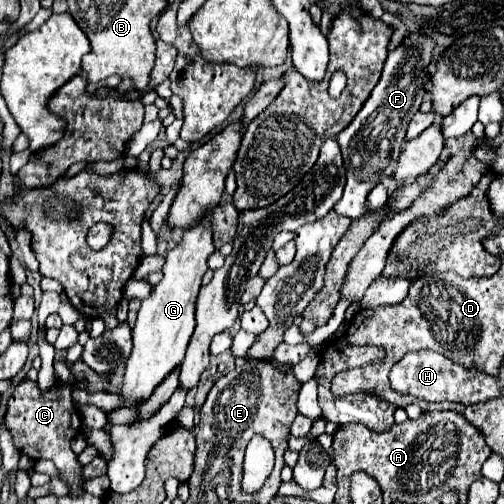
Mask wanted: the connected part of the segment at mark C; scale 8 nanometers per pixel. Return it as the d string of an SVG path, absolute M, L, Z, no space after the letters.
M57 350L55 352L55 358L63 360L69 366L73 380L71 382L55 380L55 384L49 390L39 390L37 382L25 378L23 382L17 384L17 388L13 390L13 394L9 398L9 406L7 406L7 414L5 414L5 424L11 430L15 446L17 446L17 450L21 454L27 454L33 460L41 460L43 458L43 460L55 462L55 466L59 470L59 478L71 490L69 494L71 496L79 496L79 494L85 494L83 484L87 480L83 476L83 466L79 462L79 456L71 450L71 440L79 434L79 426L81 426L79 412L73 406L71 392L75 388L83 388L89 394L93 394L93 392L105 392L109 388L109 374L105 376L105 374L93 372L83 360L77 360L73 364L69 364L65 360L65 356L67 356L67 350Z

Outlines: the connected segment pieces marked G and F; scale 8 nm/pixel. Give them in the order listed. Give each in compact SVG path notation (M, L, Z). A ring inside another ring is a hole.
M209 218L183 234L183 240L167 254L163 280L153 288L151 296L141 302L133 328L133 352L127 360L123 396L129 400L149 398L153 388L183 362L187 344L195 330L195 300L201 288L201 278L207 272L207 258L213 252Z
M407 34L403 42L389 52L379 84L373 88L369 100L363 104L353 122L337 136L341 146L345 170L347 170L347 186L343 198L335 204L335 212L347 218L361 218L367 212L367 194L385 178L393 176L397 158L401 154L401 146L405 142L407 126L415 112L419 112L423 96L427 94L425 84L431 78L431 64L435 42L423 36Z

